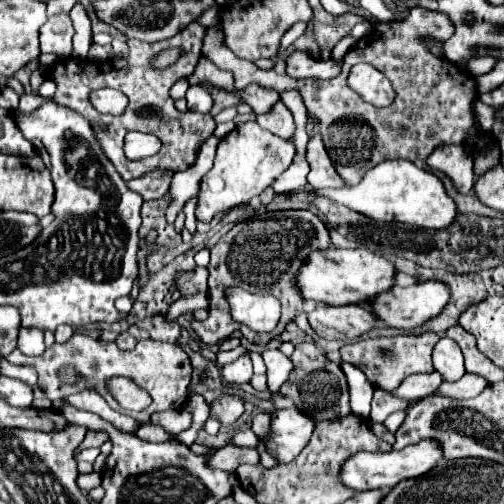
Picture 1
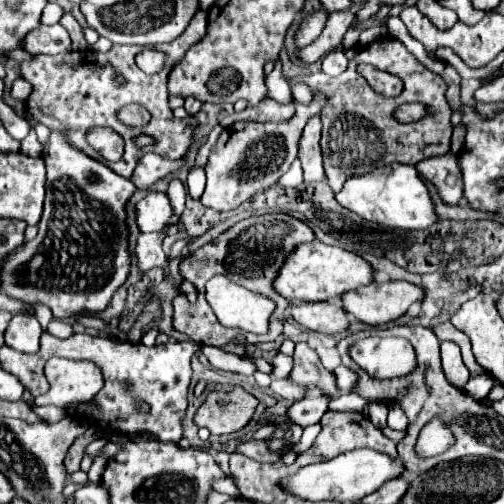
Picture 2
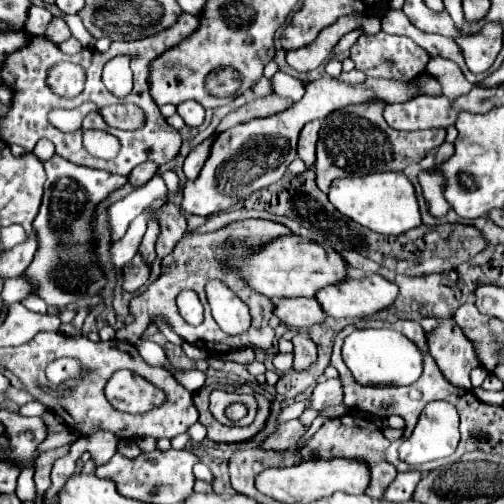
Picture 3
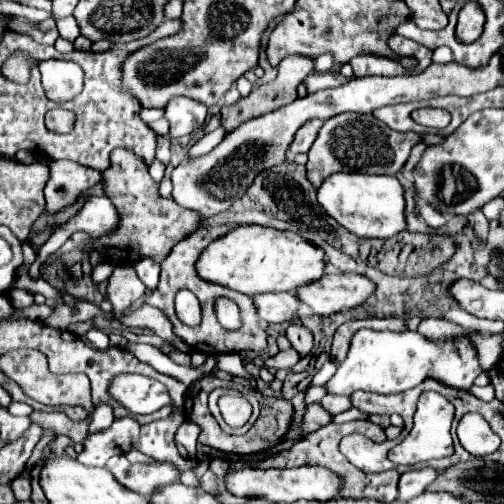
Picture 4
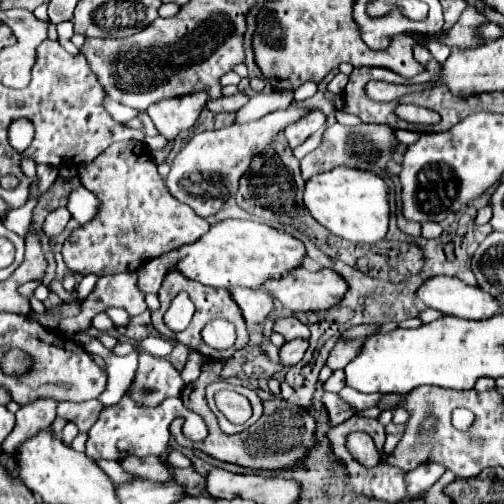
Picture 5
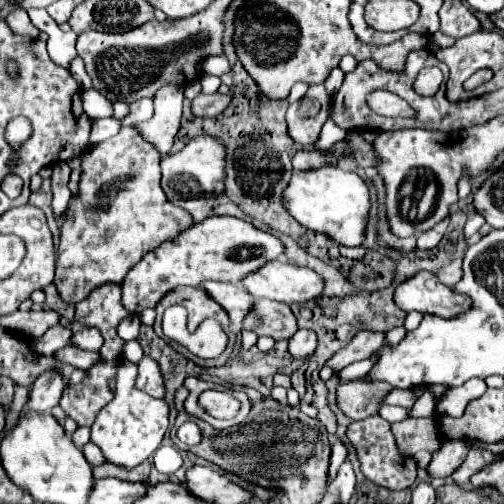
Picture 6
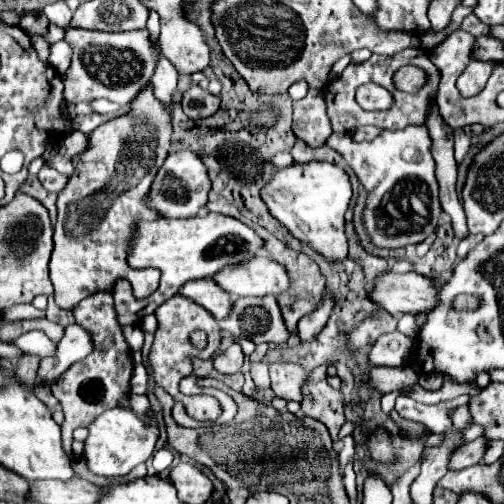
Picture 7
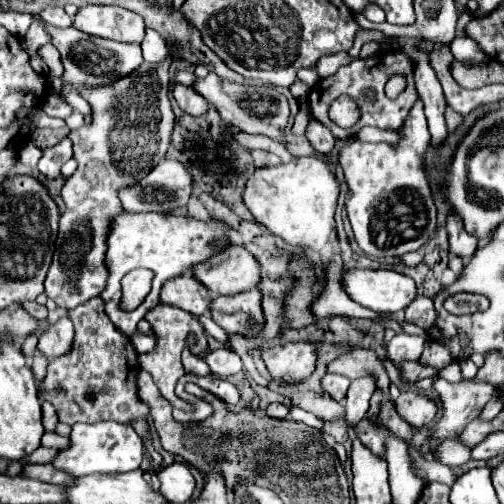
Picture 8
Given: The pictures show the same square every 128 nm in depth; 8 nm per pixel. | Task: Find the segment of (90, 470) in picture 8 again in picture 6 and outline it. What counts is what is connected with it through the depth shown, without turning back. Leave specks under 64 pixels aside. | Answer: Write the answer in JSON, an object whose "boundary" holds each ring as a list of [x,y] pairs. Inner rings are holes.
{"boundary":[[[122,360],[116,376],[114,400],[100,410],[92,424],[92,442],[102,450],[106,462],[134,470],[138,464],[148,460],[160,446],[168,430],[168,404],[162,398],[152,398],[134,388],[136,364]]]}

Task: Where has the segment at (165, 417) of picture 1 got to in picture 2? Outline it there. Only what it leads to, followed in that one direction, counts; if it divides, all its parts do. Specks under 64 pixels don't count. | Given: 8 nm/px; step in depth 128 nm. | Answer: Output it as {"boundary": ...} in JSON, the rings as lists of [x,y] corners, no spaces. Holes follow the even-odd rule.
{"boundary":[[[234,388],[232,392],[224,390],[212,390],[208,392],[206,400],[198,408],[194,422],[202,428],[208,428],[210,434],[232,434],[242,430],[254,416],[254,410],[258,406],[258,398],[254,398],[244,388]],[[220,402],[226,402],[226,406],[220,406]]]}

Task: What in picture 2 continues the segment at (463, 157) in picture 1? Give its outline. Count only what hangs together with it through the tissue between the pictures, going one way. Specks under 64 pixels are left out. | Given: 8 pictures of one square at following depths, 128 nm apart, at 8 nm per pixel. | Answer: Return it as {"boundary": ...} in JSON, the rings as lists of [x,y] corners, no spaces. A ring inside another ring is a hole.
{"boundary":[[[444,154],[422,160],[420,164],[416,164],[416,170],[438,190],[438,196],[442,198],[444,204],[456,206],[462,200],[462,178],[458,156]]]}

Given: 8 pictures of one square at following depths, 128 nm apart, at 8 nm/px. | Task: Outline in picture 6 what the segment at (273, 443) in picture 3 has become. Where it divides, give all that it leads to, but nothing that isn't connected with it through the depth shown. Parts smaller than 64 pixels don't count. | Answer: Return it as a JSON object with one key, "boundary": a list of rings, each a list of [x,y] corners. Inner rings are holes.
{"boundary":[[[360,378],[352,382],[344,382],[338,386],[338,406],[352,420],[364,420],[368,416],[378,414],[382,400],[394,388],[388,382],[378,382],[370,378]]]}

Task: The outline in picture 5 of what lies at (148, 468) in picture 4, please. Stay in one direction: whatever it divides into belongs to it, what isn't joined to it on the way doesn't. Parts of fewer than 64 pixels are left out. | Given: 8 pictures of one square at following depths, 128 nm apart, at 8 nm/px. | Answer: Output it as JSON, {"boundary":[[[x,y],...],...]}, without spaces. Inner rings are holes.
{"boundary":[[[98,460],[98,466],[108,474],[108,478],[114,482],[114,484],[120,484],[120,482],[126,482],[126,480],[134,480],[134,476],[126,474],[120,466],[120,462],[112,462],[112,460]]]}

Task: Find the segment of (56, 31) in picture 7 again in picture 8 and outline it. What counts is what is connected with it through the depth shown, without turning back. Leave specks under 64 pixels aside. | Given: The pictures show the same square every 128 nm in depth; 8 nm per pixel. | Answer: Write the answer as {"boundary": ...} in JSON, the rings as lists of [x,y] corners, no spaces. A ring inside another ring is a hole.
{"boundary":[[[32,24],[32,30],[22,38],[24,50],[28,52],[28,56],[30,56],[30,58],[32,58],[32,56],[36,54],[36,50],[38,50],[42,44],[46,44],[46,42],[50,42],[50,38],[46,36],[46,32],[44,32],[42,24]]]}

